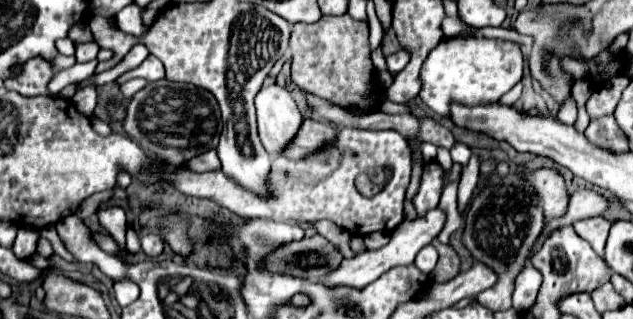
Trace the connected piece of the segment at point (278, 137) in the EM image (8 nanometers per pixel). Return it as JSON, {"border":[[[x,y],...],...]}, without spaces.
{"border":[[[276,84],[256,94],[260,140],[270,156],[278,156],[296,138],[304,118],[286,88]]]}

